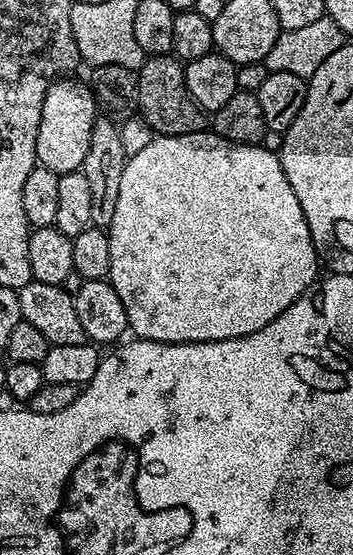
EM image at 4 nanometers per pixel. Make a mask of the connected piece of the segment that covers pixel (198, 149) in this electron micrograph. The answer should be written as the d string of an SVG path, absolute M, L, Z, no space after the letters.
M211 129L186 135L157 135L151 141L151 145L144 147L140 153L128 156L125 160L123 177L119 181L119 202L115 204L115 217L107 230L111 241L111 269L107 282L113 286L115 293L119 293L119 301L123 301L123 309L127 309L129 331L138 339L150 339L156 343L206 343L207 341L247 337L247 333L255 333L259 329L263 329L263 325L271 325L271 321L275 321L275 317L279 317L279 313L283 313L283 309L287 309L308 287L313 286L319 275L317 272L319 260L315 245L311 241L311 229L307 229L307 217L303 217L303 205L299 205L299 197L295 197L295 189L291 189L291 181L287 181L287 173L283 173L280 158L274 152L268 151L266 147L260 145L243 145L227 141L216 135Z

